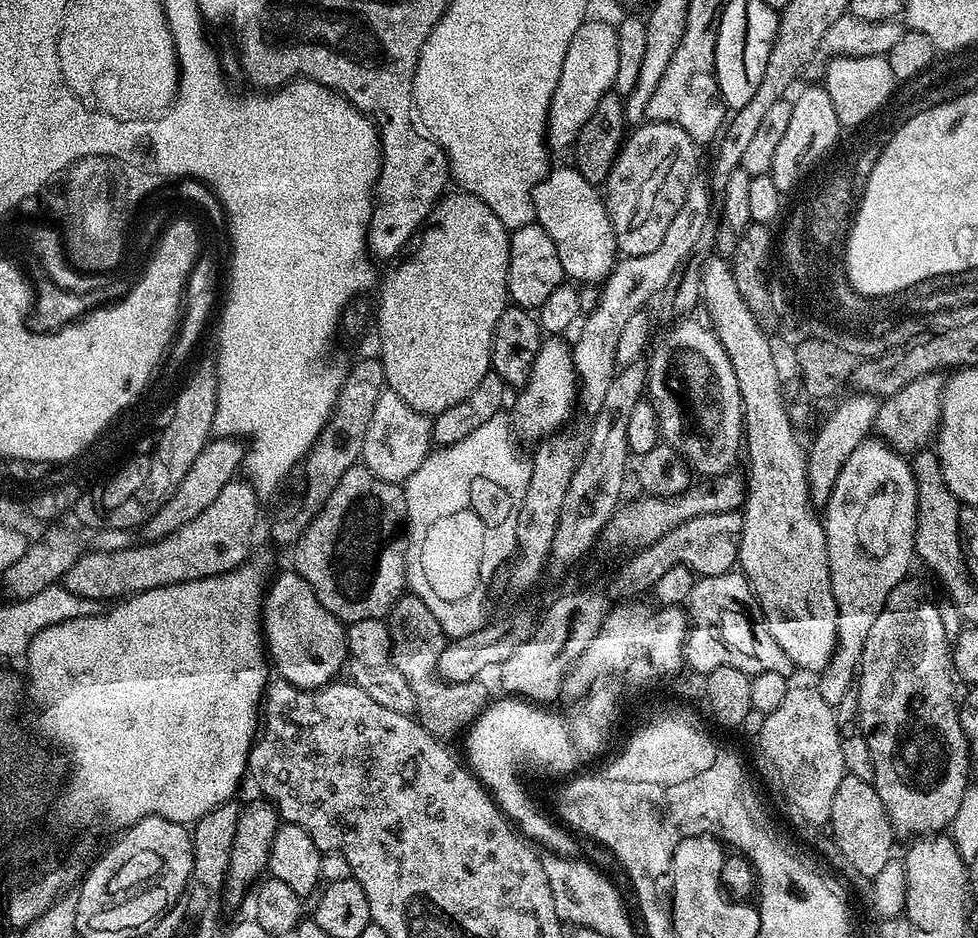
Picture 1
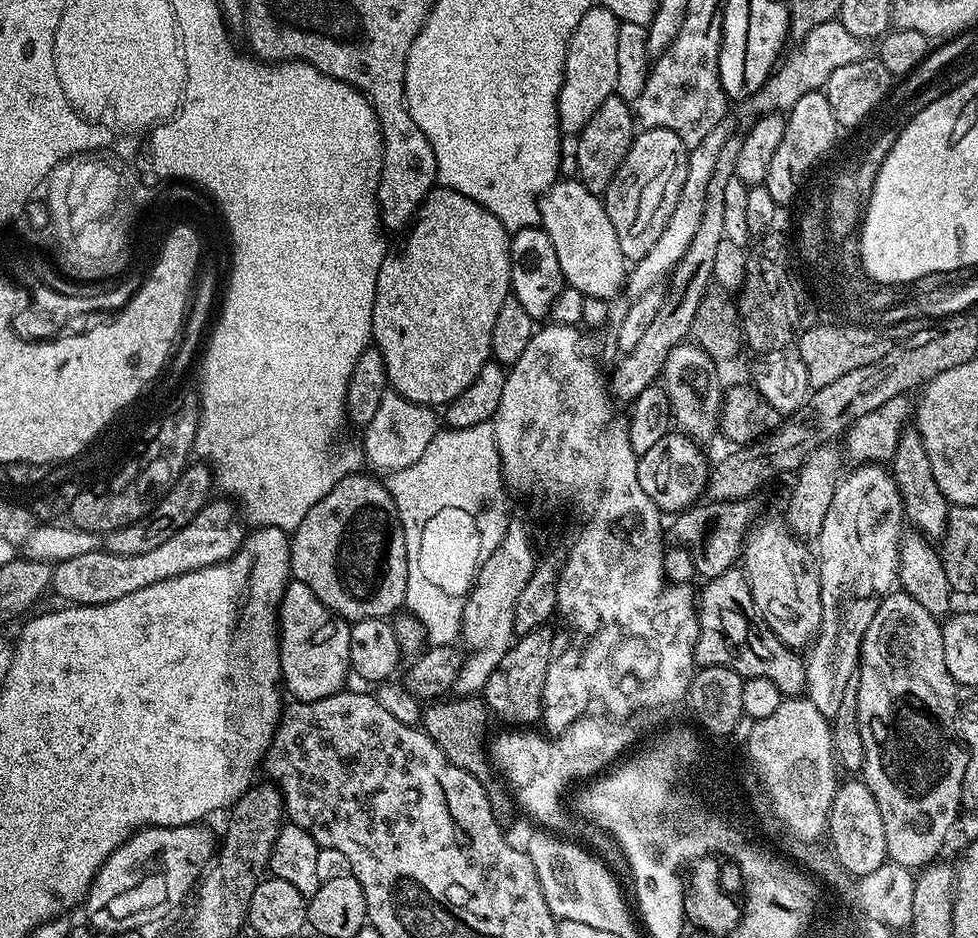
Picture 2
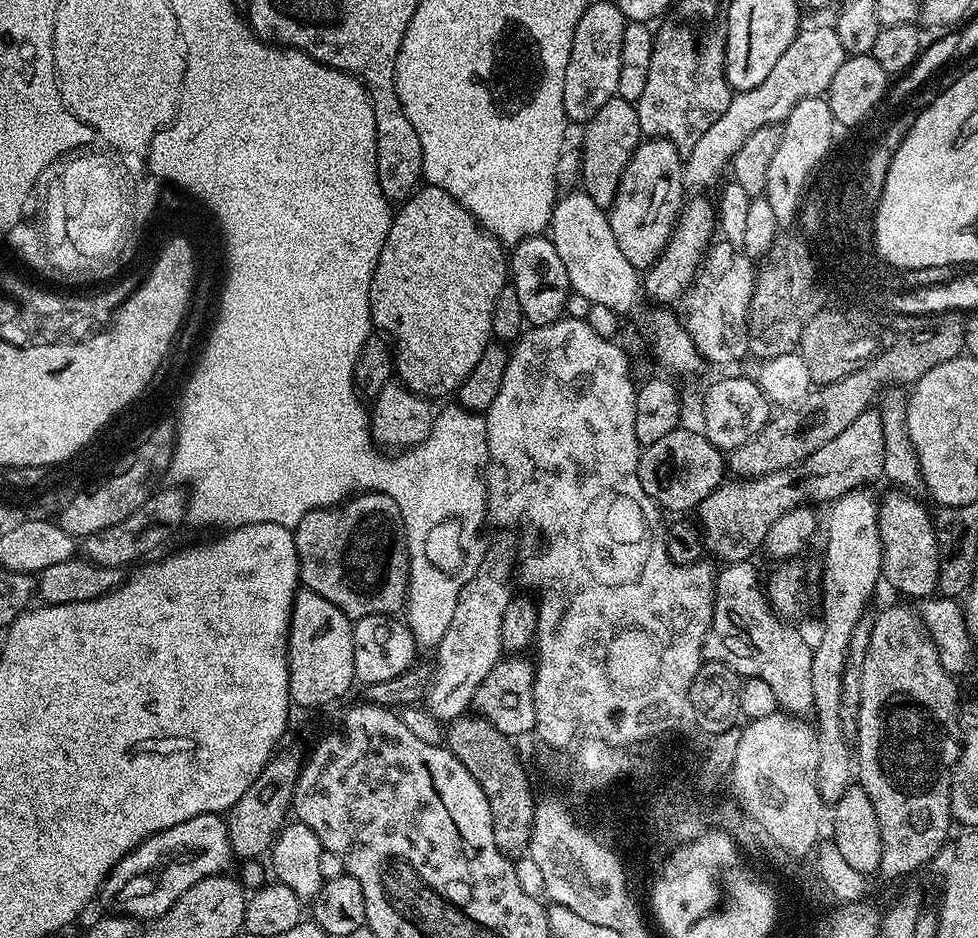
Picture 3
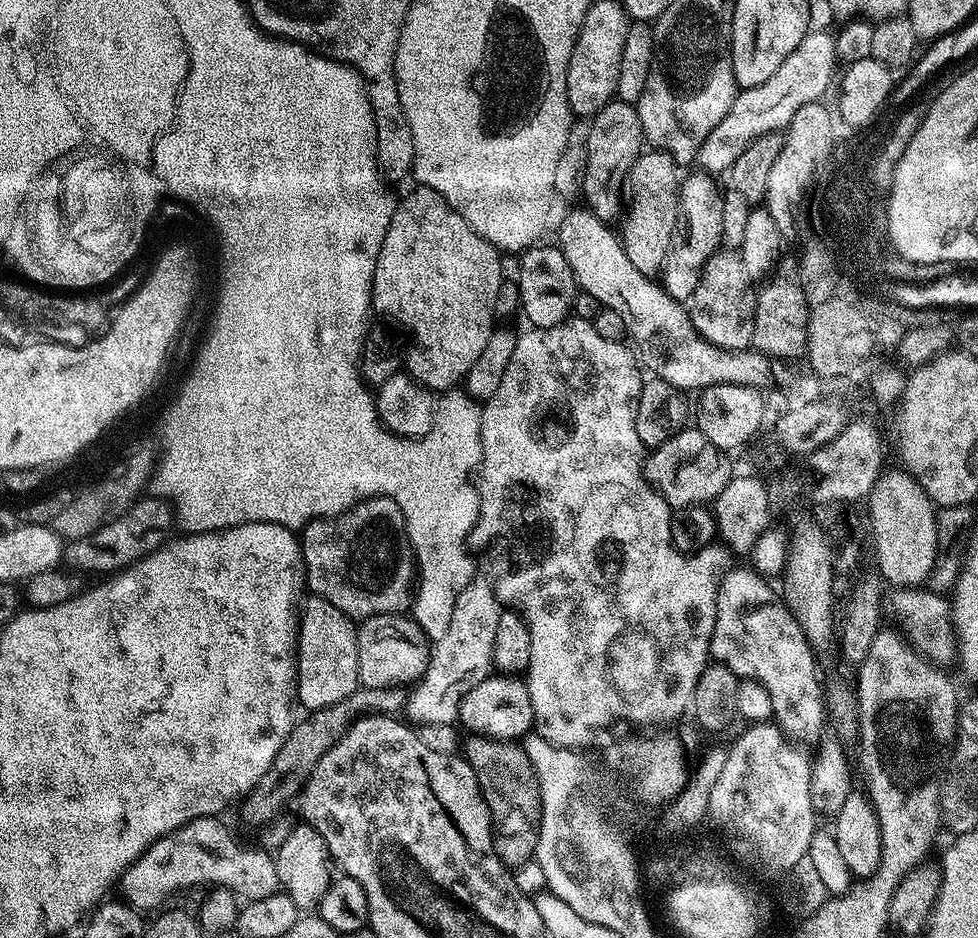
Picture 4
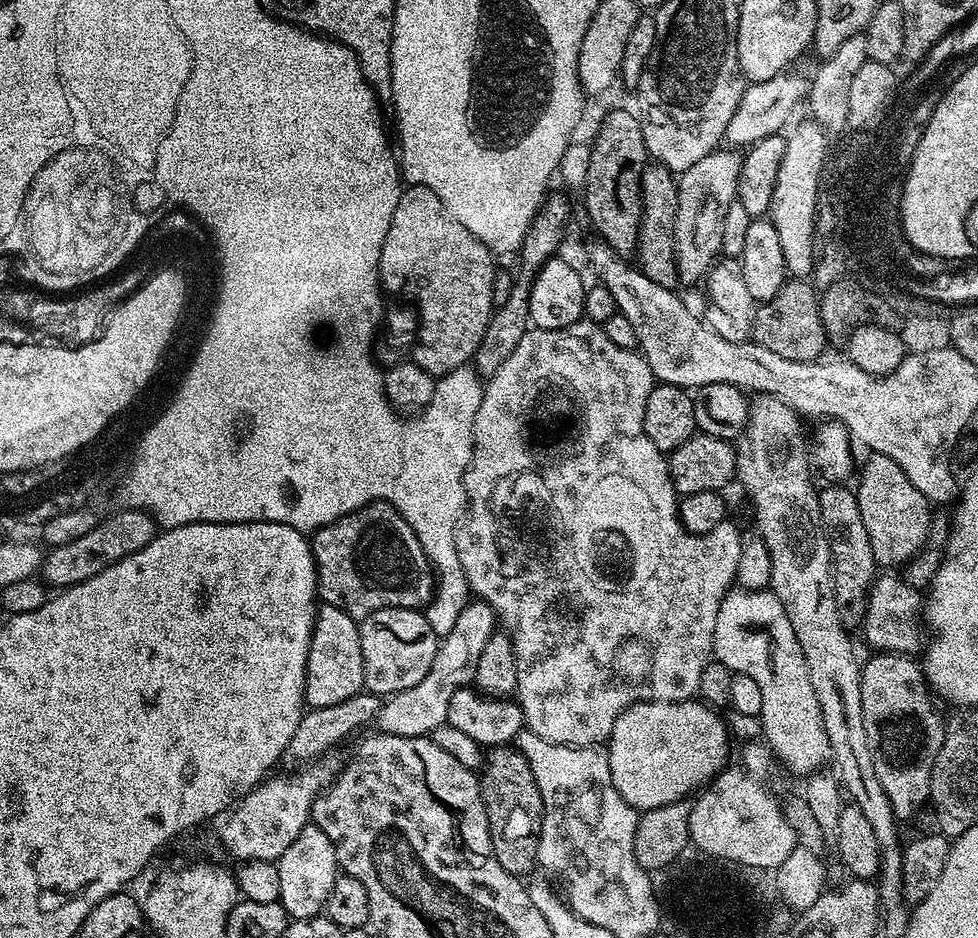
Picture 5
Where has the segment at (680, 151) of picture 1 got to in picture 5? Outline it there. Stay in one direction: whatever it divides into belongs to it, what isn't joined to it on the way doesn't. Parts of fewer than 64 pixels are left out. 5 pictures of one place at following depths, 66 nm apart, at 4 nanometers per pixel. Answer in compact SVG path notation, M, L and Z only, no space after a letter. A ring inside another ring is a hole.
M659 166L645 167L640 179L640 201L642 218L640 219L640 243L638 245L638 267L658 286L675 289L676 278L676 239L674 238L674 218L678 214L677 177L667 168Z

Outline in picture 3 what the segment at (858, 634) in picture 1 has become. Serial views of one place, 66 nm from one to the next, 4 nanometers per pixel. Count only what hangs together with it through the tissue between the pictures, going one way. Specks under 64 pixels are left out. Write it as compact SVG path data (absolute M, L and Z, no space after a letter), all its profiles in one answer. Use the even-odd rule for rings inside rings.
M859 490L832 501L828 512L828 545L824 548L824 629L820 632L820 641L815 641L812 650L812 665L810 679L814 686L814 727L817 731L818 744L818 774L816 785L819 788L821 801L827 805L834 805L842 798L848 787L851 787L854 770L854 752L850 747L850 740L844 737L844 724L840 721L840 711L844 708L844 671L848 668L848 651L852 648L852 635L864 616L864 607L876 588L876 583L882 580L882 558L884 551L880 545L880 531L878 530L877 497L871 496L868 490Z

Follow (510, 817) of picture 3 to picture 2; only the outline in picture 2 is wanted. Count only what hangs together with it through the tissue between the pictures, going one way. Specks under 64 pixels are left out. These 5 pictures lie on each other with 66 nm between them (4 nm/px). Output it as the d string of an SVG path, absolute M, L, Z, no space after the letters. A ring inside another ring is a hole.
M479 695L444 698L432 702L423 709L422 730L446 754L454 766L466 770L486 790L486 798L497 817L505 818L514 811L514 801L508 785L498 775L490 755L490 733L488 734L490 713L487 704ZM452 699L452 700L448 700ZM441 703L441 704L440 704Z

